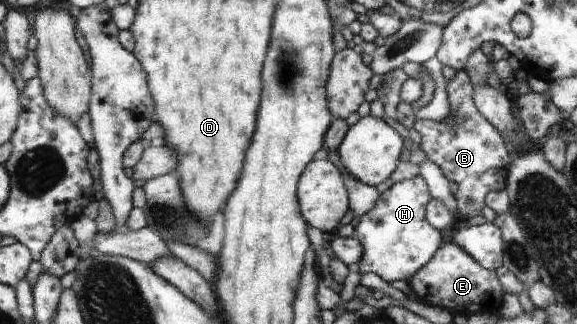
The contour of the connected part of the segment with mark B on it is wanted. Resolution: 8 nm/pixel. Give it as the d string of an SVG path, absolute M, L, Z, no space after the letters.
M457 70L451 80L446 80L450 113L455 120L455 128L445 124L445 120L417 118L415 130L421 134L421 150L426 158L441 169L441 172L451 181L457 182L458 191L455 200L458 204L459 216L464 219L481 214L485 206L485 196L491 190L506 188L507 171L510 165L510 152L505 149L504 138L499 134L498 127L482 115L475 106L473 98L473 81L465 70Z

